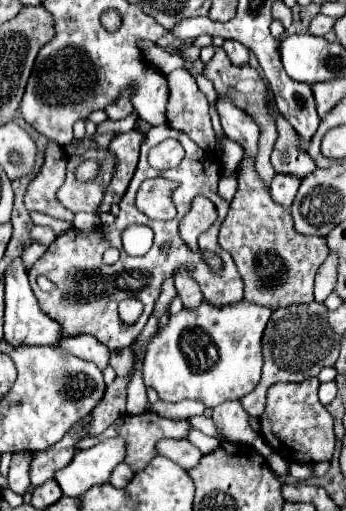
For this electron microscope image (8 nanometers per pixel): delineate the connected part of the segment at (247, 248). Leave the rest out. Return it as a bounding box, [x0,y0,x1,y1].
[216,96,328,310]

